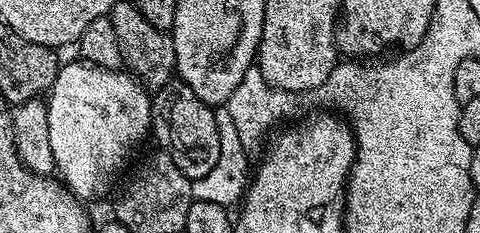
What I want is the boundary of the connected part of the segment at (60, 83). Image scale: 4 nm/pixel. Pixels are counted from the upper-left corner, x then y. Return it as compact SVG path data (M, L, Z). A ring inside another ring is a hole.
M62 63L57 69L55 82L47 93L47 126L51 126L51 154L60 179L78 200L90 202L99 199L112 186L113 175L124 166L125 159L136 150L137 143L150 135L153 102L149 89L143 87L132 72L76 63Z

